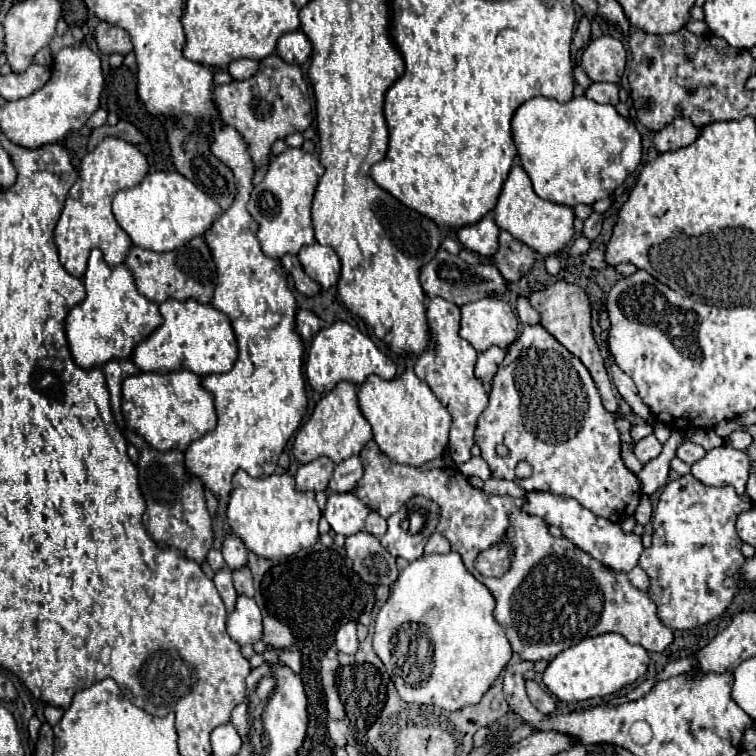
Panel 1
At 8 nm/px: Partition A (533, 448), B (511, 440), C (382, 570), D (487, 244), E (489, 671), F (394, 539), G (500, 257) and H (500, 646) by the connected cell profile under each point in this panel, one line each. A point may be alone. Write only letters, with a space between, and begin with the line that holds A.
A B
C
D
E H
F
G

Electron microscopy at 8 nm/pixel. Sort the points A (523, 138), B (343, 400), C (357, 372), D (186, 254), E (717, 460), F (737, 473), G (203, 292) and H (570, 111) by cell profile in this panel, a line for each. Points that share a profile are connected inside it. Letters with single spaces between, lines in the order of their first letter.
A H
B
C
D G
E F

